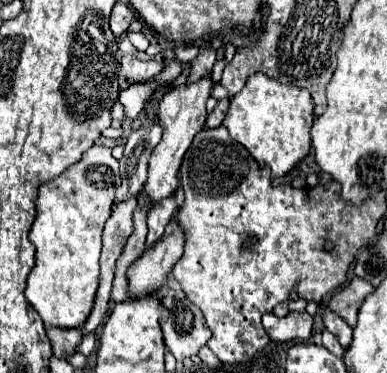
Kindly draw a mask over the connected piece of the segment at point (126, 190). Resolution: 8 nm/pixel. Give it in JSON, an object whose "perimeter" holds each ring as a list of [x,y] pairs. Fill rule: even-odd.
{"perimeter":[[[158,123],[144,125],[138,131],[132,131],[124,145],[124,157],[120,159],[120,175],[122,185],[116,189],[114,207],[130,197],[138,197],[146,183],[146,169],[152,149],[162,137],[162,129]]]}

